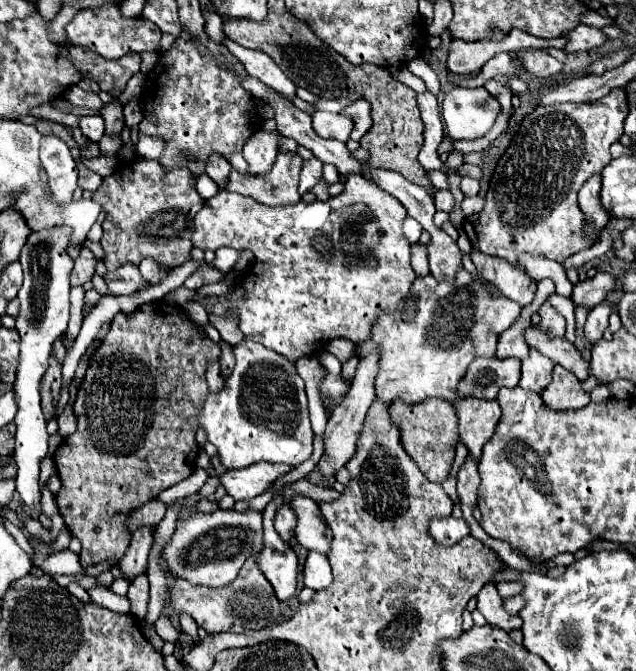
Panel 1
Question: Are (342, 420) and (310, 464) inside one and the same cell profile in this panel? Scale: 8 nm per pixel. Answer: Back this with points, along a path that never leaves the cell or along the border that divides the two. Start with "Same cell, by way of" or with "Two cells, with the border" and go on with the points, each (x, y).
Two cells, with the border (317, 468), (317, 465), (319, 464), (321, 457), (324, 455), (323, 439)

